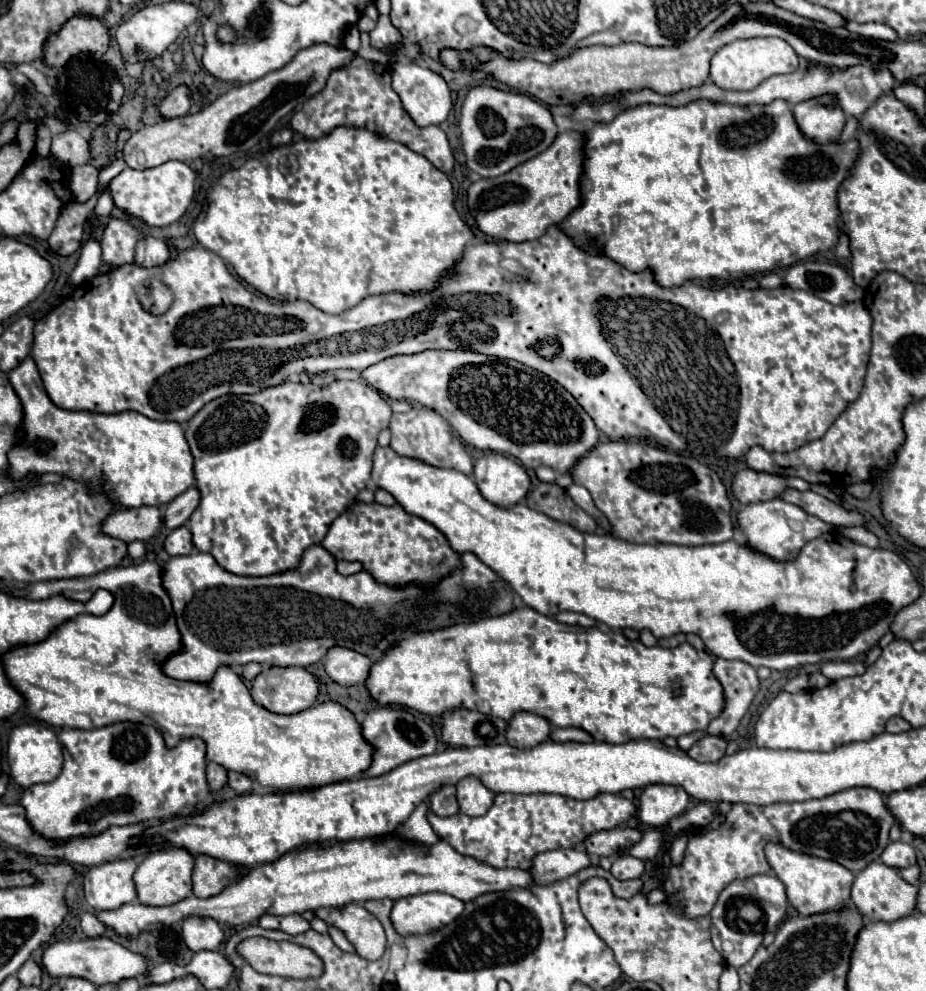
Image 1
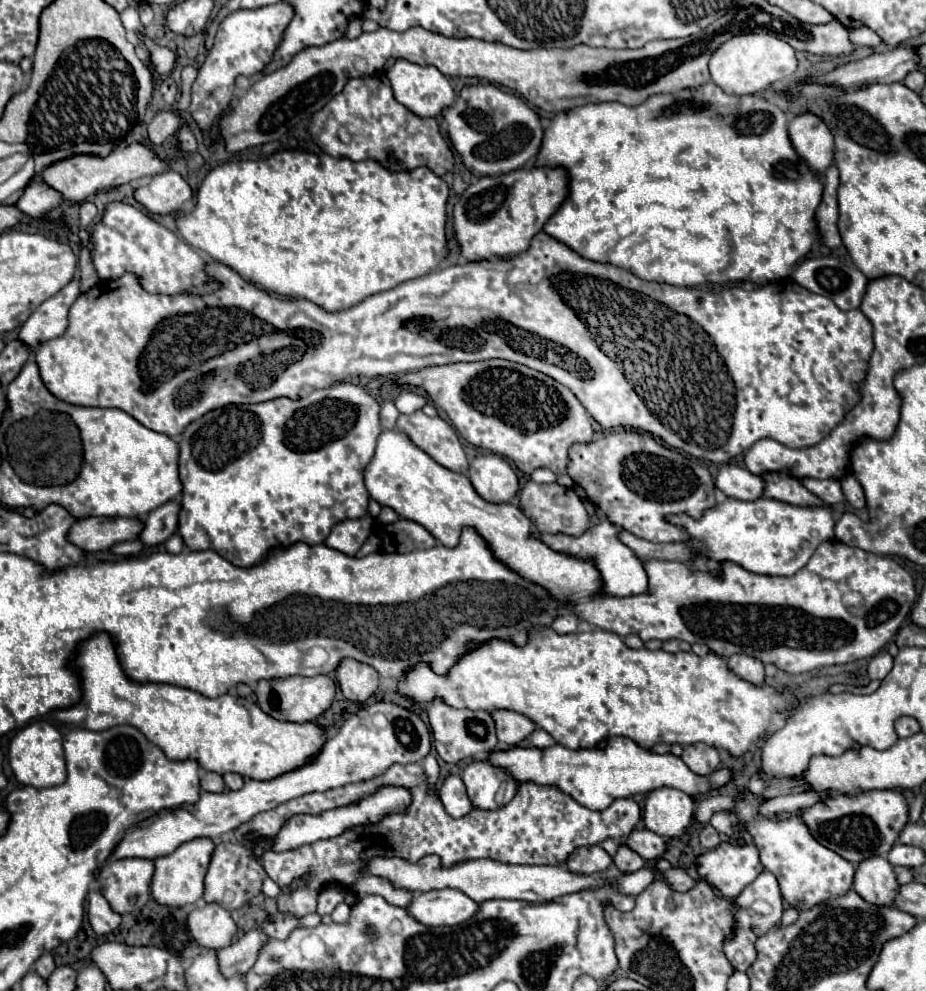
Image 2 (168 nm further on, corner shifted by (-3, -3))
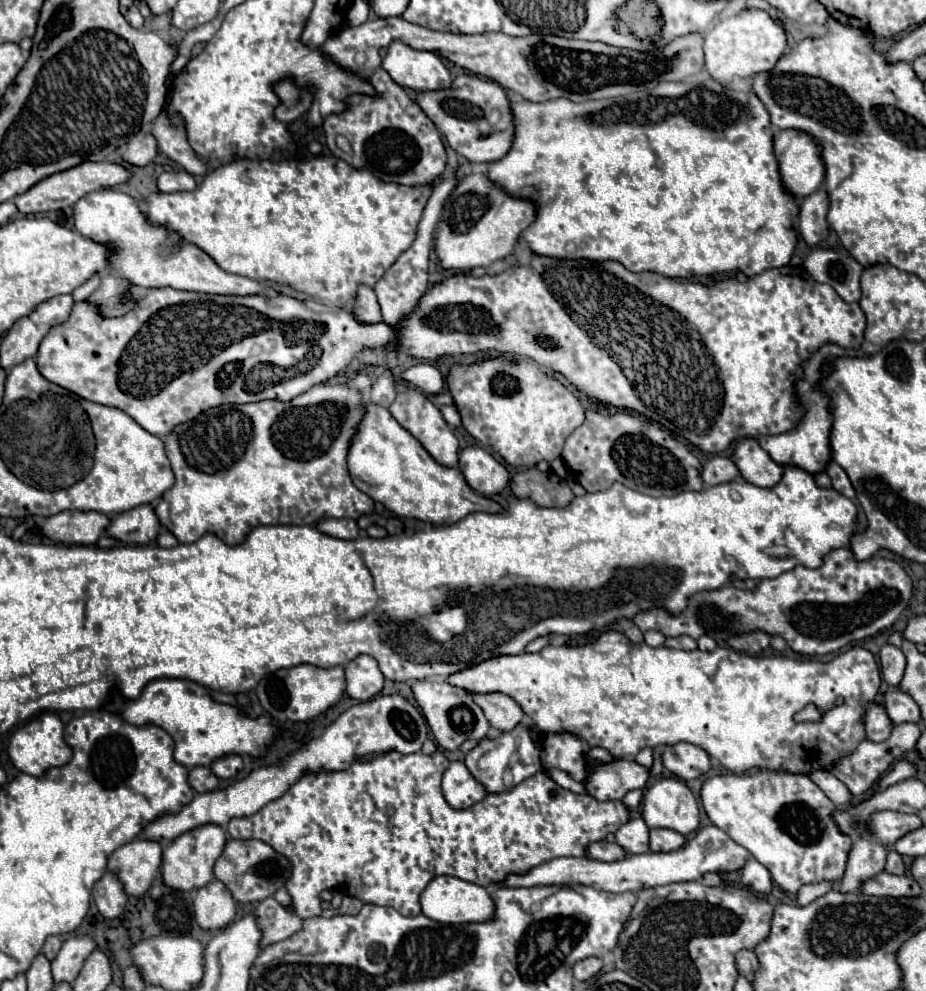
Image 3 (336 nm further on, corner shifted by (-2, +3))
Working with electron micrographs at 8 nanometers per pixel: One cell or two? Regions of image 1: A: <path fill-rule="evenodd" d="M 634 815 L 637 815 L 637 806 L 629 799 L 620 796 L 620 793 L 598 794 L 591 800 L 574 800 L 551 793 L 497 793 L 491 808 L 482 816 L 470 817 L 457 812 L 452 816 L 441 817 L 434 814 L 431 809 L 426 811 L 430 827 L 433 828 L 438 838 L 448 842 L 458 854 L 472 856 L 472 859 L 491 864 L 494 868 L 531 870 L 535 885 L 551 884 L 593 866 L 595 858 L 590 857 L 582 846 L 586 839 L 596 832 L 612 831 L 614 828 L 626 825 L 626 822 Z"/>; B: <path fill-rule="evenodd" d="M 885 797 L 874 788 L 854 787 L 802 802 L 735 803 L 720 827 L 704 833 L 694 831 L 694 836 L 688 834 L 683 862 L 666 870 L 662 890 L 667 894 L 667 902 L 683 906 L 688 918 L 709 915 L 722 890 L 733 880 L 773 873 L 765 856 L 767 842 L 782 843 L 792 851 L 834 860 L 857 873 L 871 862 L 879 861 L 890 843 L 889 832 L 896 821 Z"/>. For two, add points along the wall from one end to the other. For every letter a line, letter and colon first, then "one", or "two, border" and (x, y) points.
A: two, border (581, 846), (577, 845), (542, 851), (532, 860), (531, 869)
B: one

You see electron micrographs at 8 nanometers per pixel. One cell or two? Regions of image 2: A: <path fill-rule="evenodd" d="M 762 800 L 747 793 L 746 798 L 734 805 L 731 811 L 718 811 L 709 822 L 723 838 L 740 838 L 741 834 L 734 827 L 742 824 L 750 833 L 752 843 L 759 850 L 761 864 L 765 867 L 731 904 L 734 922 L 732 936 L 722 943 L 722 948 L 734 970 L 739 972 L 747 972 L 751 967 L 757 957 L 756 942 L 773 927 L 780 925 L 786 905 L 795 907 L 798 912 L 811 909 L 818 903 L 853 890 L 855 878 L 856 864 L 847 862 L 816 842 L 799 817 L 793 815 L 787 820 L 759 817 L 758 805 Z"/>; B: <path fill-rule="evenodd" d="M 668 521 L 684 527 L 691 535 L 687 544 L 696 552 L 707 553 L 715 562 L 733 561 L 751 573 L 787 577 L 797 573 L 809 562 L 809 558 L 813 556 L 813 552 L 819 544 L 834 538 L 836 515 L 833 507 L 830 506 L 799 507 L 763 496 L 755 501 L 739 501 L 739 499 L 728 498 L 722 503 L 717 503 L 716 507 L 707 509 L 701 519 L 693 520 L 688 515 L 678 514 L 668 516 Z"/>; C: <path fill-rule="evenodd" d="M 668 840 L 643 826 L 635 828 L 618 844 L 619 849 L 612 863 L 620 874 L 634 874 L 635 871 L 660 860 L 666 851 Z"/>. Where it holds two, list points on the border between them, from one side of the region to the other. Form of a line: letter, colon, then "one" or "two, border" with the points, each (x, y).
A: two, border (765, 870), (768, 870), (775, 877), (785, 905)
B: one
C: two, border (621, 843), (634, 850), (647, 864)

